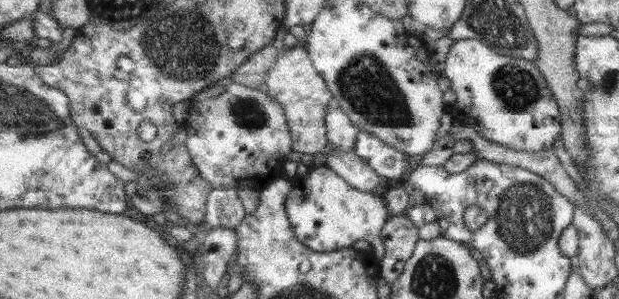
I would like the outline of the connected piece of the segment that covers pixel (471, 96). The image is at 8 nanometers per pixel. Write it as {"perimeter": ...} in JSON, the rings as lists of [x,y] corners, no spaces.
{"perimeter":[[[459,39],[456,42],[453,42],[453,44],[451,44],[451,48],[449,48],[449,52],[445,57],[444,70],[444,76],[451,81],[451,89],[456,95],[456,101],[451,105],[451,115],[453,115],[453,119],[457,119],[457,121],[463,125],[475,128],[477,133],[480,136],[483,136],[486,140],[491,140],[495,143],[515,148],[517,151],[537,152],[539,150],[553,148],[553,142],[555,142],[557,138],[561,137],[562,127],[559,107],[557,107],[557,103],[555,103],[551,90],[548,88],[546,79],[533,62],[522,58],[512,57],[511,55],[498,55],[488,45],[485,45],[483,41],[479,41],[479,39]]]}

